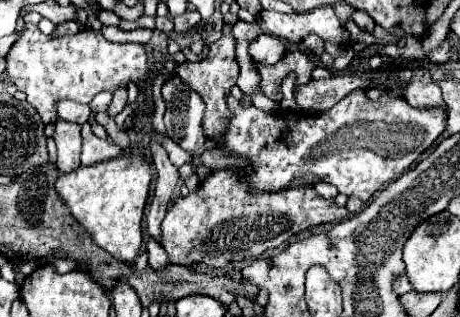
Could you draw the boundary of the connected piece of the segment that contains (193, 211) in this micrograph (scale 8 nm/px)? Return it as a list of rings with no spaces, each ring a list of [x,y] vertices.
[[[215,170],[199,184],[197,192],[179,198],[167,212],[161,222],[161,246],[173,264],[191,266],[203,260],[203,264],[219,268],[227,262],[253,258],[277,248],[305,228],[339,222],[347,216],[347,208],[339,208],[333,200],[317,196],[309,186],[281,190],[277,194],[253,194],[235,172]]]

